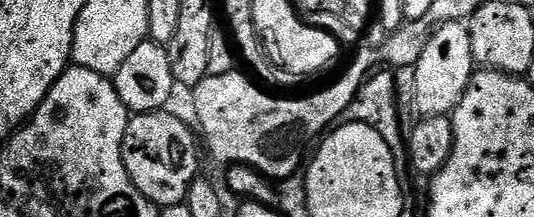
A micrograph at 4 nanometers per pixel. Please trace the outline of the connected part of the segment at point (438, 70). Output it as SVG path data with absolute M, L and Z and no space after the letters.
M449 22L446 26L437 27L431 40L427 40L427 48L423 48L423 56L417 58L417 65L412 71L413 82L417 85L413 90L413 98L417 101L418 115L452 115L474 73L468 25L465 22Z

